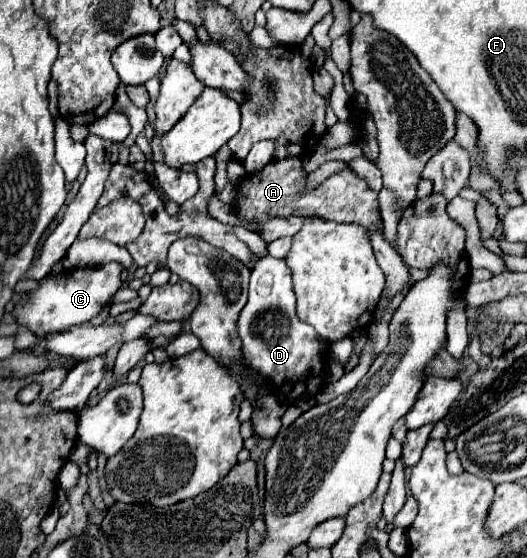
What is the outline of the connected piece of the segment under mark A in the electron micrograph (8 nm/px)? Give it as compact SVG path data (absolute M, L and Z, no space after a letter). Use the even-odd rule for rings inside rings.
M285 157L285 159L273 159L269 161L261 171L255 171L253 175L245 175L237 183L237 197L233 203L233 213L237 219L247 223L265 223L267 219L275 217L293 217L293 215L315 215L319 218L335 221L337 223L357 223L363 227L369 227L377 221L377 193L373 193L351 169L341 171L325 179L315 189L307 189L307 173L301 165L301 157Z

